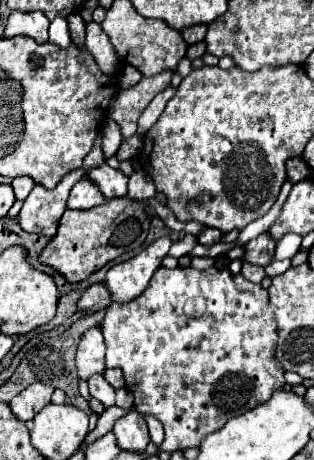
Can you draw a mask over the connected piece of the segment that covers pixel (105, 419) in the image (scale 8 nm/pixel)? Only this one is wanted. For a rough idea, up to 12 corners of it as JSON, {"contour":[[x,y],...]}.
{"contour":[[109,407],[99,415],[97,427],[85,441],[95,441],[113,429],[127,411]]}

